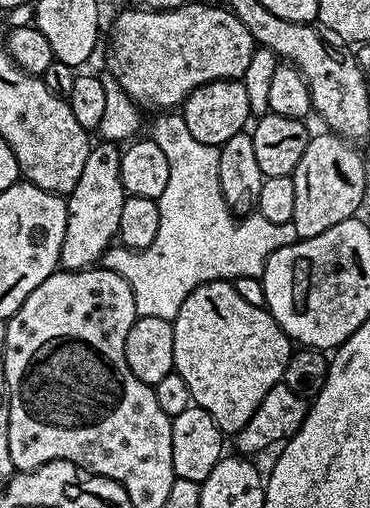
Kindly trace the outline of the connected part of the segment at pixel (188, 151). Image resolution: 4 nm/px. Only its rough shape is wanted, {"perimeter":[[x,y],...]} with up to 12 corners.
{"perimeter":[[184,118],[150,139],[170,163],[158,236],[108,248],[137,317],[173,322],[199,285],[263,278],[291,221],[237,219],[219,148]]}

